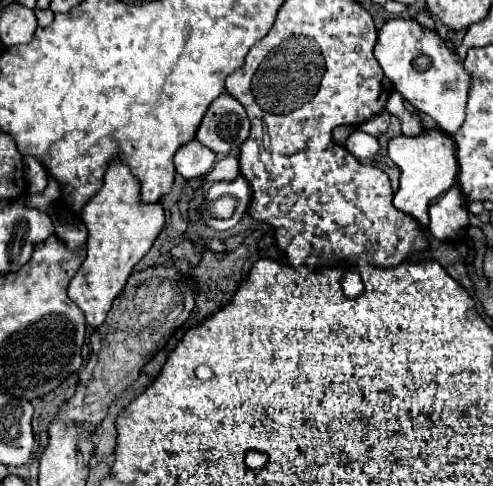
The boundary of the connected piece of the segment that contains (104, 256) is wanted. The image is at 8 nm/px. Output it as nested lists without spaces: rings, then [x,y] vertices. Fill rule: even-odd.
[[[112,159],[104,173],[100,193],[86,201],[80,217],[88,227],[88,249],[84,263],[70,281],[68,297],[84,311],[86,323],[92,329],[98,329],[104,323],[112,301],[124,289],[134,265],[150,251],[160,235],[164,227],[164,209],[160,201],[144,203],[140,199],[138,179],[134,179],[120,159]]]

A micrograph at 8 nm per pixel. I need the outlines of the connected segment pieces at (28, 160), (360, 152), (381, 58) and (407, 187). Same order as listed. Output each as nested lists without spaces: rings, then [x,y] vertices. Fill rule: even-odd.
[[[26,155],[24,163],[26,163],[28,191],[30,193],[42,193],[46,189],[46,167],[40,165],[40,161],[32,155]]]
[[[360,129],[352,131],[350,137],[346,139],[344,147],[348,147],[348,151],[356,157],[356,159],[366,159],[366,157],[374,157],[378,153],[378,139],[374,135],[368,135]]]
[[[390,19],[378,33],[374,55],[384,75],[394,83],[394,89],[400,91],[416,111],[430,115],[444,133],[454,135],[464,125],[472,75],[438,31],[430,31],[414,19]],[[418,57],[422,57],[422,61],[416,61]]]
[[[440,129],[424,131],[420,137],[396,137],[388,141],[388,157],[400,167],[400,189],[394,195],[394,205],[414,217],[423,228],[429,225],[428,205],[434,197],[448,191],[458,177],[458,161],[452,137]]]

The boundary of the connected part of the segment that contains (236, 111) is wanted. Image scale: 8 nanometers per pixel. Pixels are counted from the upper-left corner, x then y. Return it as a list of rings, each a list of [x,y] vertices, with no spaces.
[[[222,93],[206,111],[196,139],[216,155],[228,155],[240,147],[250,133],[250,119],[244,107],[228,93]]]

